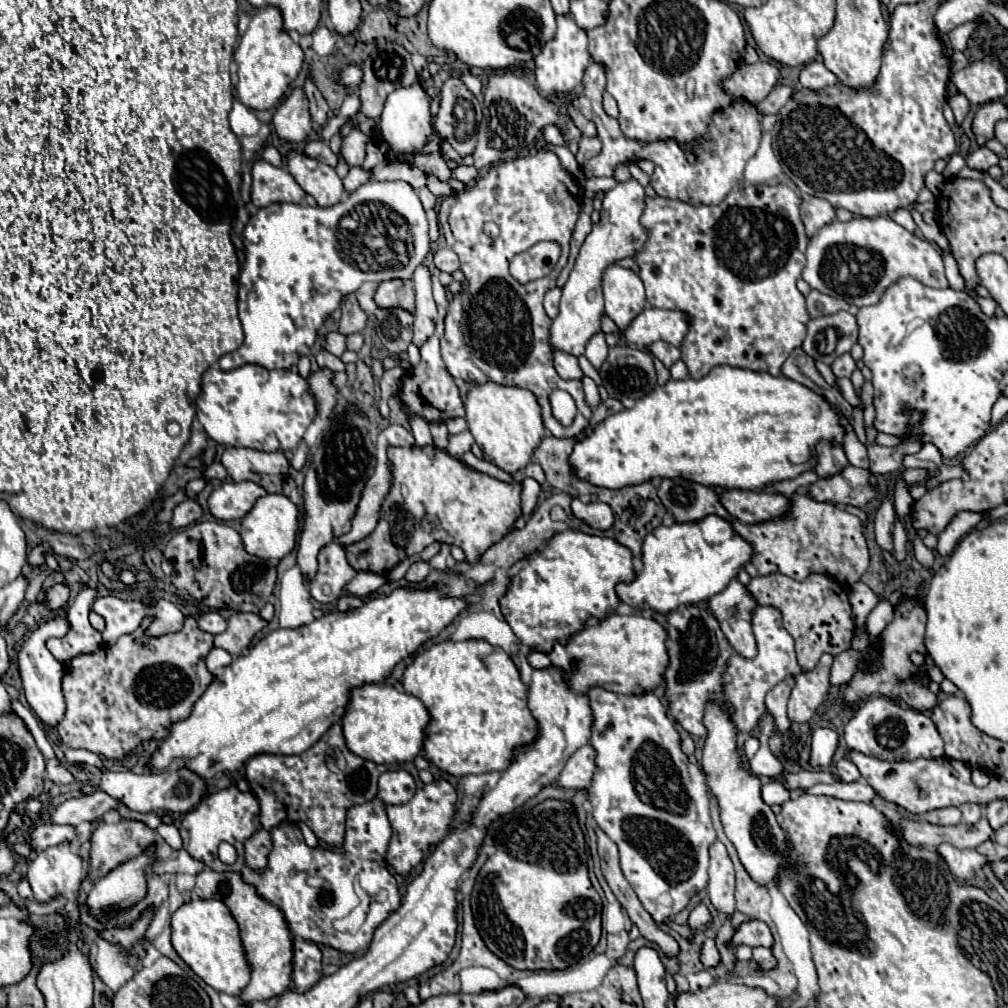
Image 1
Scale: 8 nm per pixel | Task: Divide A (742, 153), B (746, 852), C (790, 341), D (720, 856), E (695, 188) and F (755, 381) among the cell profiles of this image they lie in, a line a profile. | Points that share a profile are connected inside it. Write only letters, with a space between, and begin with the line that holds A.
A E
B
C
D
F

